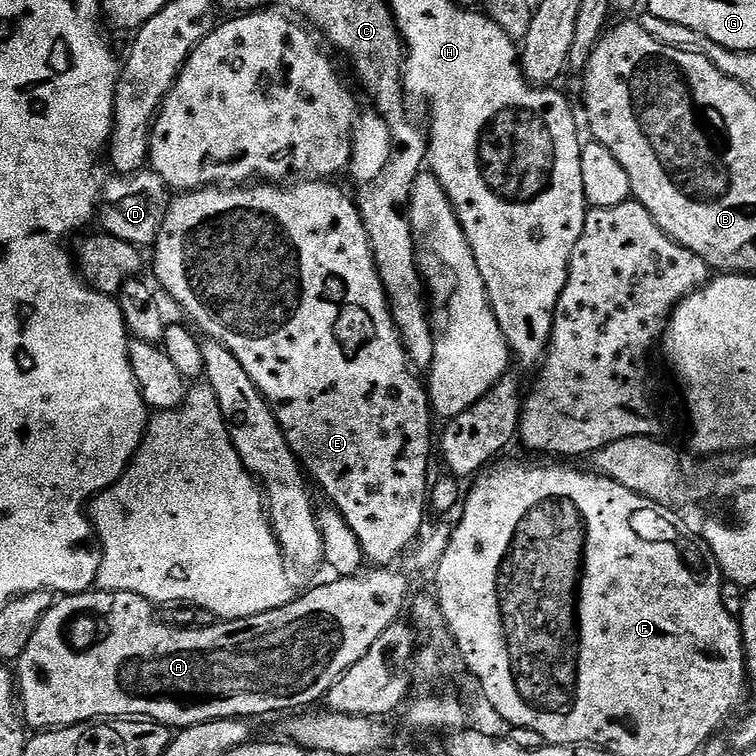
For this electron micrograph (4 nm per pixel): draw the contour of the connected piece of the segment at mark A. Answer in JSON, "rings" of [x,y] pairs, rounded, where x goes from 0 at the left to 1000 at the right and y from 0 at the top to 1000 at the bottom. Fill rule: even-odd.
{"rings":[[[492,749],[478,754],[468,762],[439,765],[435,772],[423,772],[419,778],[409,780],[403,788],[393,787],[378,802],[368,807],[357,807],[347,812],[336,812],[331,817],[319,820],[298,820],[287,823],[278,831],[238,832],[226,825],[213,825],[202,800],[189,794],[183,786],[171,783],[106,783],[102,788],[90,788],[86,794],[75,792],[67,807],[56,817],[50,833],[45,833],[45,844],[40,844],[40,854],[20,874],[19,893],[24,911],[24,935],[29,951],[38,964],[67,966],[70,963],[90,963],[94,958],[115,958],[119,952],[136,952],[139,950],[189,950],[206,952],[210,958],[221,958],[229,966],[250,963],[267,955],[279,952],[310,952],[313,950],[335,950],[333,947],[354,947],[358,942],[381,942],[402,939],[417,926],[427,927],[442,902],[450,893],[495,849],[500,849],[500,839],[530,819],[529,808],[534,804],[534,792],[540,788],[540,767],[519,749]]]}

